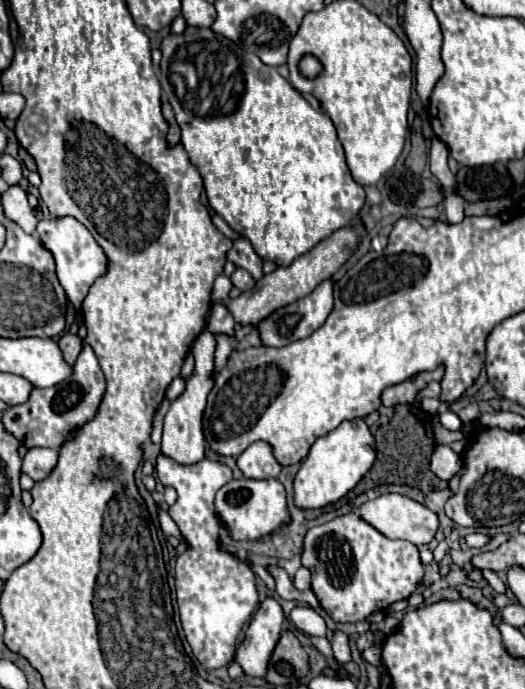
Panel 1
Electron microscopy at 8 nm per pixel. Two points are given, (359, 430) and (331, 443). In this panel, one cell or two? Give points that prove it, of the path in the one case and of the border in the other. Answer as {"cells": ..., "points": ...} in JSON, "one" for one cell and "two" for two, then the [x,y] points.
{"cells":"one","points":[[349,442]]}

